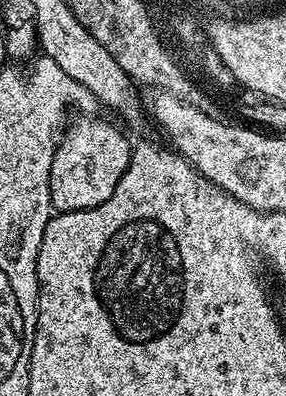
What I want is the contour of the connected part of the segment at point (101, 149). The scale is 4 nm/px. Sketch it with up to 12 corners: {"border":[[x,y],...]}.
{"border":[[106,122],[63,133],[50,173],[58,212],[116,192],[132,142]]}

